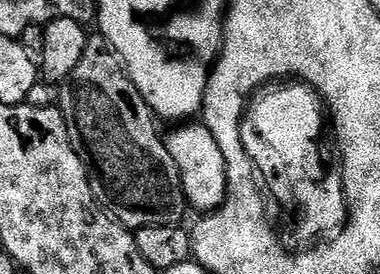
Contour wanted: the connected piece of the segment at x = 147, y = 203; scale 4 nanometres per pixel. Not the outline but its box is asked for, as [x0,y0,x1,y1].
[58,37,186,229]

